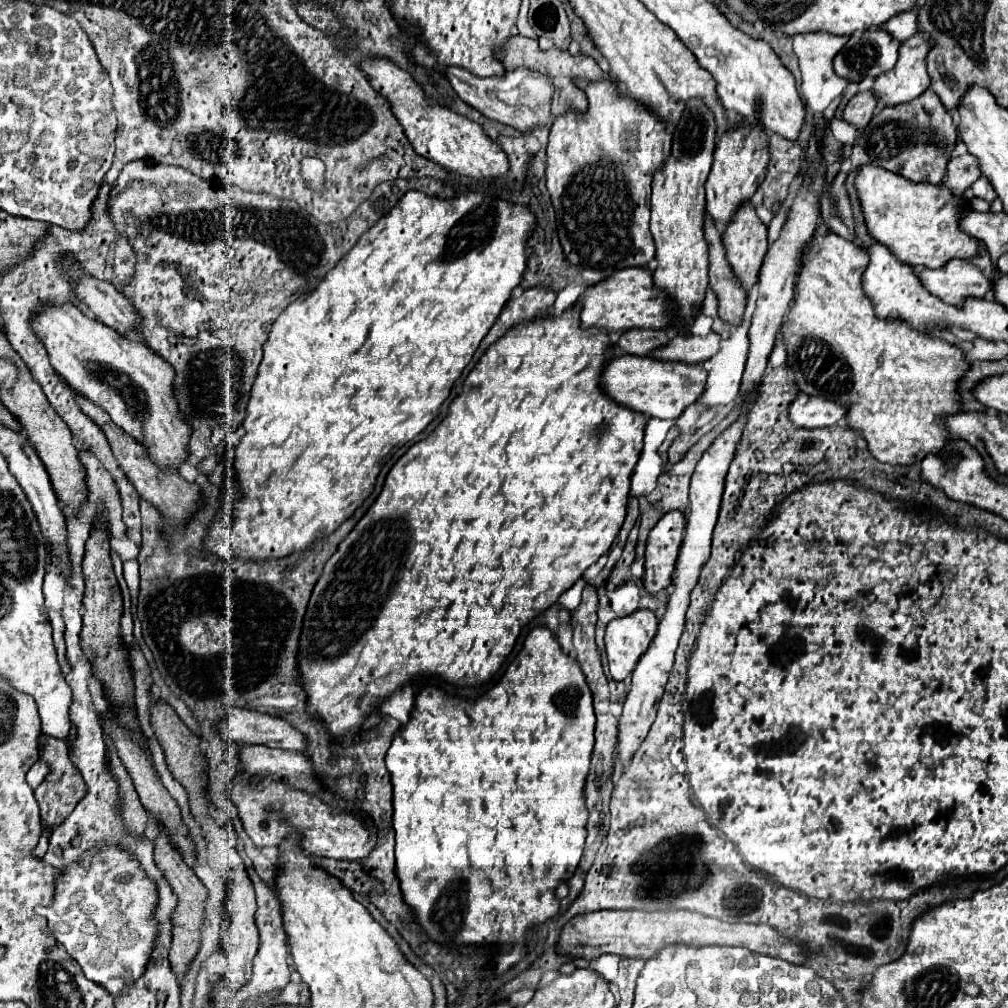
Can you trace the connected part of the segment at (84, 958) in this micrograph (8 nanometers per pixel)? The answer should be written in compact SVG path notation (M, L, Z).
M107 846L101 852L93 850L85 852L81 860L67 866L63 876L57 880L57 892L53 904L49 908L39 908L37 912L47 918L53 936L57 938L59 944L65 946L69 956L79 962L83 974L89 980L103 984L115 996L123 990L127 982L133 982L143 974L143 968L149 960L153 940L157 934L157 922L153 920L157 900L155 894L157 894L155 884L147 880L137 860L127 852Z

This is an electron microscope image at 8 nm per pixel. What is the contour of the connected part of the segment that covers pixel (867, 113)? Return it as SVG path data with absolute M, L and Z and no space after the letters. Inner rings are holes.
M859 92L845 106L843 120L853 124L857 130L863 130L869 124L869 120L873 118L875 108L877 108L877 100L875 100L873 92Z

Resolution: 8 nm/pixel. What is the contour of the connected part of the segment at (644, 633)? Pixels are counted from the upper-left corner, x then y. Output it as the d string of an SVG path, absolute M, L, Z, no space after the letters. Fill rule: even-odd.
M639 608L629 616L615 618L605 630L605 648L613 680L625 680L641 654L649 648L657 632L657 616L649 608Z

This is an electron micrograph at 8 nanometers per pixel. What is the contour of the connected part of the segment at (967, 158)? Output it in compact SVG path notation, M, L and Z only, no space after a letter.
M965 154L959 158L951 158L947 164L945 180L941 182L945 188L951 188L955 196L963 196L965 190L981 176L981 170L977 166L975 156Z

